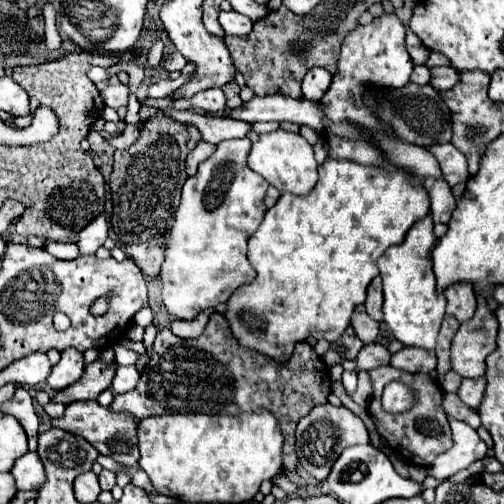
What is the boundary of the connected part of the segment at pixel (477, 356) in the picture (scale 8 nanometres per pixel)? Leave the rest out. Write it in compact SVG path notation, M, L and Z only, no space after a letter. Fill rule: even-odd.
M479 301L475 315L459 325L459 331L451 343L451 369L461 377L481 377L485 373L485 357L495 349L497 319ZM479 329L487 329L487 337L479 335Z

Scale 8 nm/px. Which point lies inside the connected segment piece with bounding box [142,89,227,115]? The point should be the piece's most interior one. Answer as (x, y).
(214, 101)

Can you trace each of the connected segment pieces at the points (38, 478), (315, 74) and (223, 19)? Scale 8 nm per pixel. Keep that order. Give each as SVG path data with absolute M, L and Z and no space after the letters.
M31 451L25 453L23 457L19 457L9 473L15 477L15 485L21 491L39 489L39 485L45 481L43 463L39 461L37 453L31 453Z
M319 67L311 69L305 75L305 81L303 81L303 97L309 99L309 101L319 101L327 93L327 89L331 85L331 79L333 77L331 77L329 71L319 69Z
M221 11L219 23L221 23L225 35L247 35L253 29L253 21L247 15L241 15L237 11L229 11L229 13Z

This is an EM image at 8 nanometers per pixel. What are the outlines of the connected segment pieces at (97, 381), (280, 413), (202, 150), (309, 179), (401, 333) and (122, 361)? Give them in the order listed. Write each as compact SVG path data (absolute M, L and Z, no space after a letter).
M101 359L93 361L91 365L85 367L83 377L69 385L67 389L61 389L55 393L55 397L51 399L53 403L63 403L69 405L73 401L87 401L87 399L97 399L101 391L105 391L111 385L111 379L115 375L115 367L117 363L105 365Z
M221 313L211 315L207 329L193 341L183 341L179 337L175 337L169 329L161 329L157 333L155 345L153 345L153 357L151 361L145 365L145 369L141 371L141 379L139 385L135 389L131 389L129 393L123 395L115 395L111 409L113 411L127 411L131 415L135 415L137 419L143 417L151 417L151 415L167 415L167 413L223 413L223 415L237 415L243 411L257 411L259 407L269 409L279 425L281 425L281 433L285 437L285 445L283 445L283 469L293 469L297 463L297 455L295 455L295 427L297 421L301 417L305 417L305 413L309 413L309 409L313 409L315 405L323 405L327 403L327 397L331 393L331 381L329 381L329 367L323 363L323 359L315 353L315 349L303 341L297 343L293 349L293 355L289 361L277 363L271 357L265 357L253 349L245 349L239 345L239 341L233 337L229 323L225 321L225 317Z
M199 141L197 147L187 155L187 173L189 173L189 175L197 173L199 163L203 163L205 159L209 159L209 157L215 153L215 149L217 149L217 147L211 145L211 143L207 143L207 141Z
M285 129L259 135L259 141L253 143L249 151L247 167L265 177L281 193L289 191L293 195L307 195L317 183L317 161L313 157L313 147L299 133Z
M425 217L417 221L413 229L409 229L401 245L391 247L377 261L385 293L383 319L391 335L407 347L421 347L429 351L437 347L437 333L441 327L441 319L445 315L445 295L437 291L435 275L429 261L429 249L433 247L433 243L433 221L431 217Z
M114 345L115 359L119 365L134 365L137 360L137 354L132 350L125 349L121 345Z

